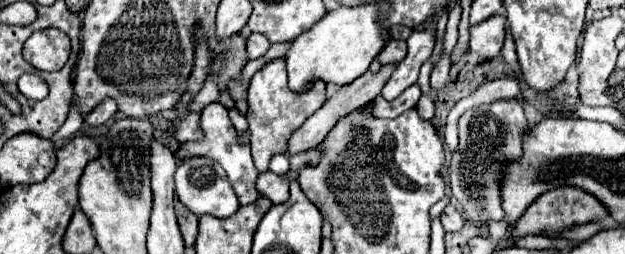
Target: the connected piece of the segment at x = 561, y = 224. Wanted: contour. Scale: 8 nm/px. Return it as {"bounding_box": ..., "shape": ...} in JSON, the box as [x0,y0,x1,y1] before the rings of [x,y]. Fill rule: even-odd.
{"bounding_box":[514,188,608,236],"shape":[[[556,188],[550,190],[546,194],[542,194],[538,200],[532,202],[532,206],[526,210],[526,214],[516,222],[516,230],[514,236],[526,236],[526,234],[540,234],[542,230],[552,230],[554,234],[568,230],[572,226],[580,226],[580,224],[588,224],[596,218],[606,218],[608,212],[604,208],[602,202],[598,202],[592,194],[586,194],[580,188]]]}

